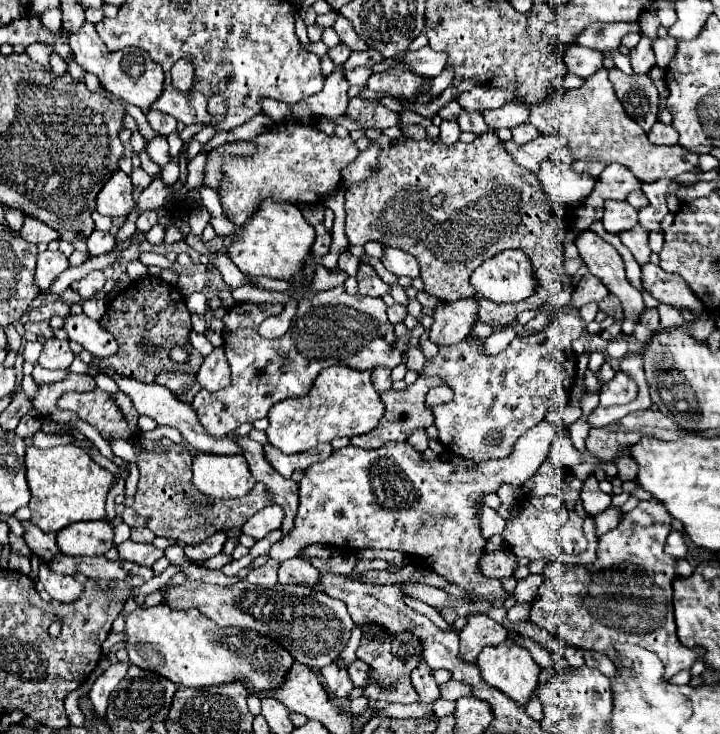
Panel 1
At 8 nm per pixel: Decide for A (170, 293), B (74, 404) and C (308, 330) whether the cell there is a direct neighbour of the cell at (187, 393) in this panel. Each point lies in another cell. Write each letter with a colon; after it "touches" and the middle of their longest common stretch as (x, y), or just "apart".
A: touches (175, 371)
B: apart
C: touches (195, 395)

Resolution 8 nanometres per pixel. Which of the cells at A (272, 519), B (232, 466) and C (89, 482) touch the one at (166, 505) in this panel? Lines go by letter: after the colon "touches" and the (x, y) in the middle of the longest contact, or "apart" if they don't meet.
A: touches (252, 515)
B: touches (208, 495)
C: apart

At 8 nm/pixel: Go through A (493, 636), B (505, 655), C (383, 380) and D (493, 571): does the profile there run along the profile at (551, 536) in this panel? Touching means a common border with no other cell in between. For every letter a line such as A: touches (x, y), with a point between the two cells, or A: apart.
A: apart
B: apart
C: apart
D: touches (512, 552)

